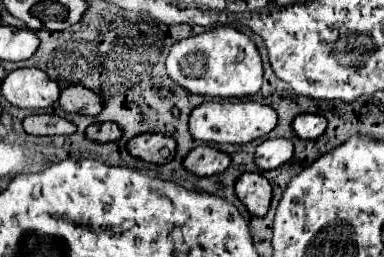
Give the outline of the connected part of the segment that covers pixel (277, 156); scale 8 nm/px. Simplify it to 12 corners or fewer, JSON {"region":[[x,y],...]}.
{"region":[[268,138],[256,146],[260,172],[278,168],[292,158],[286,138]]}

